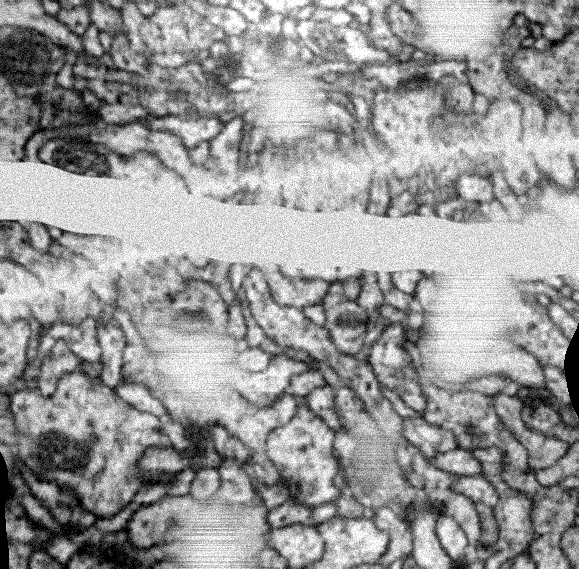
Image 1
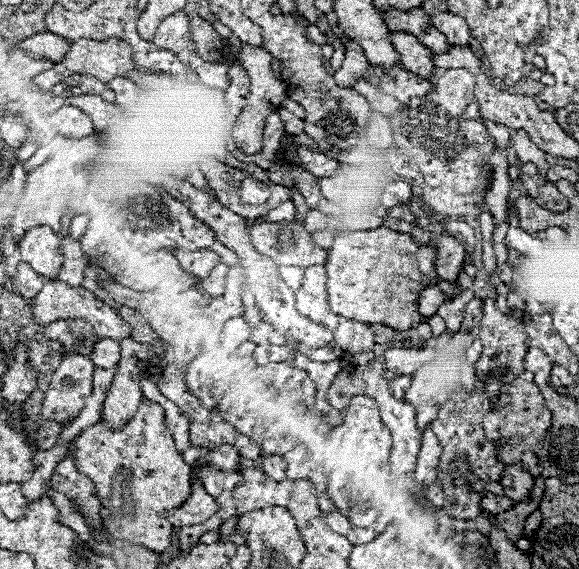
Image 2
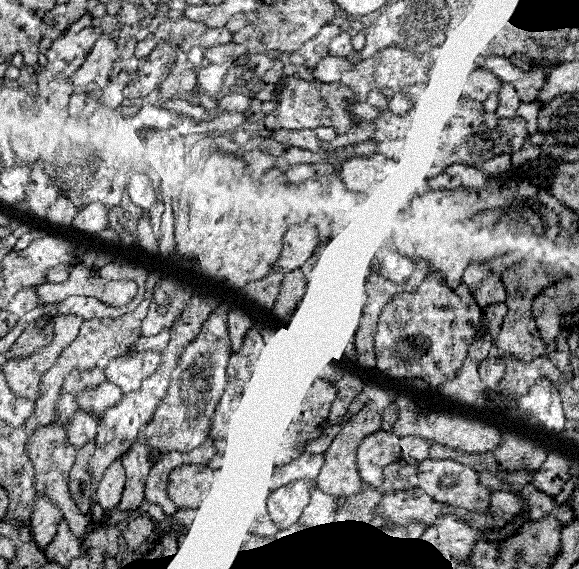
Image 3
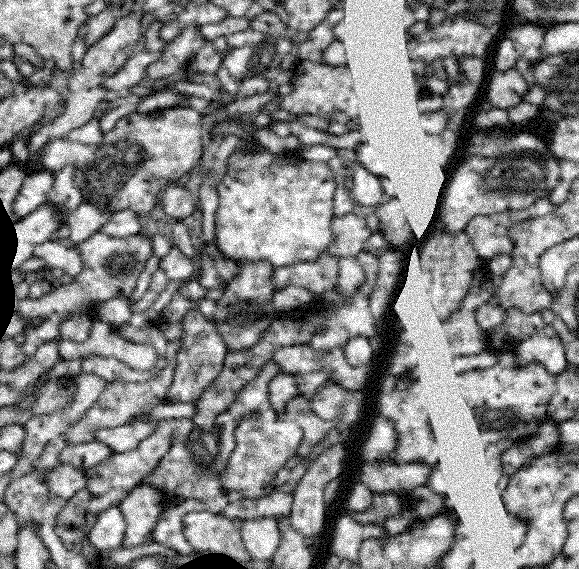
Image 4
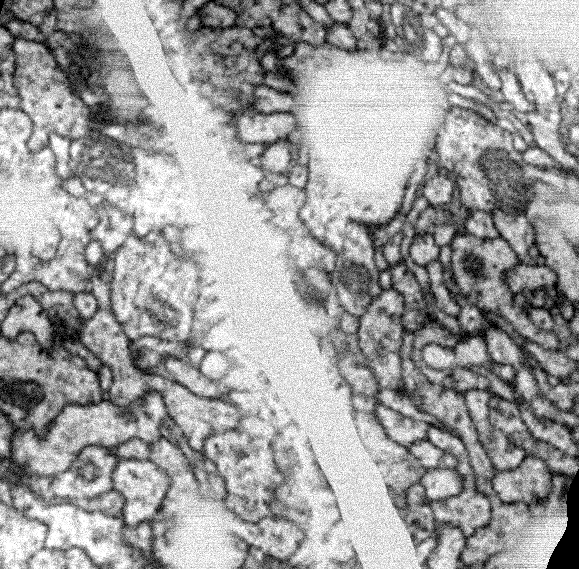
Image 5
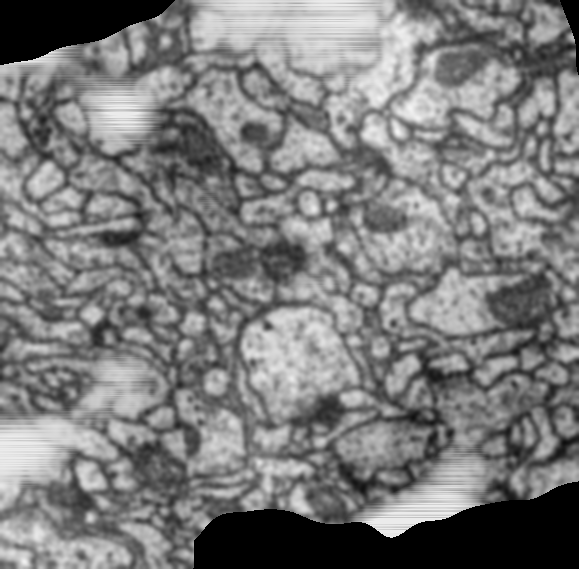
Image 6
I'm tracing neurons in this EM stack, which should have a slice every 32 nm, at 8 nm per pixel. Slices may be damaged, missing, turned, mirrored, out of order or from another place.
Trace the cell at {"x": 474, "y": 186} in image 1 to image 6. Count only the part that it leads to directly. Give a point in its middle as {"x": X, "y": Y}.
{"x": 163, "y": 418}

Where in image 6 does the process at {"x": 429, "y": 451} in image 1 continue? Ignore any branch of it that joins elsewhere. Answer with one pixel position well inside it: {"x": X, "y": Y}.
{"x": 100, "y": 206}

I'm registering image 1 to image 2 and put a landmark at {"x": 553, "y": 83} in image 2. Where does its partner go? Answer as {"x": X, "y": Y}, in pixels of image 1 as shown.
{"x": 514, "y": 17}

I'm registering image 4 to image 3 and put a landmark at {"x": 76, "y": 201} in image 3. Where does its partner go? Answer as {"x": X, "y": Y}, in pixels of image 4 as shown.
{"x": 100, "y": 210}

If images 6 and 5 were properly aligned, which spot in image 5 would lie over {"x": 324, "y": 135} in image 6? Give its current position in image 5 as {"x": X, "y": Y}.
{"x": 170, "y": 412}

